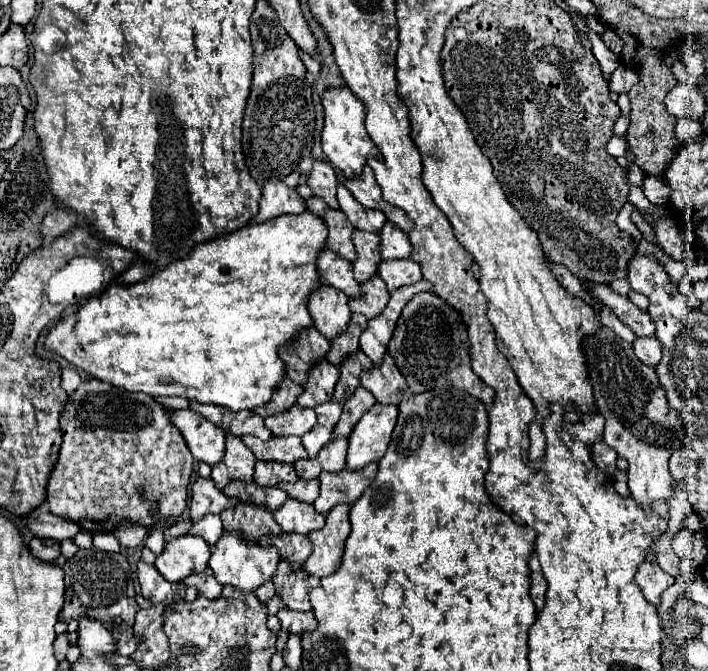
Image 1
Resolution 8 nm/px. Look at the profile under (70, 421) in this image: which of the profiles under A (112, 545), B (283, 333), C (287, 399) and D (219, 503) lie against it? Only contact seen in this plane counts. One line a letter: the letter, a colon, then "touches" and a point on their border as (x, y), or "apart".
A: touches (103, 533)
B: touches (123, 387)
C: apart
D: touches (188, 496)

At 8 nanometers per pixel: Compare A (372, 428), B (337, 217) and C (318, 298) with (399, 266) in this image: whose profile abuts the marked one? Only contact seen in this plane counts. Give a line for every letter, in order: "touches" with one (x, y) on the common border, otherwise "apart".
A: apart
B: apart
C: apart

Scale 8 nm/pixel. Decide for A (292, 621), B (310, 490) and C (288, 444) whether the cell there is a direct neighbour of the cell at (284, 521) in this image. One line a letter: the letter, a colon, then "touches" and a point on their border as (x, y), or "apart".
A: apart
B: touches (300, 502)
C: apart

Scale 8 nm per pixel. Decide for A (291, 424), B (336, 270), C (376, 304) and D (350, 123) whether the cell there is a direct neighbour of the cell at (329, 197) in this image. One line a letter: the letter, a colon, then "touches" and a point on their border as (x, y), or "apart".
A: apart
B: apart
C: apart
D: touches (331, 164)

